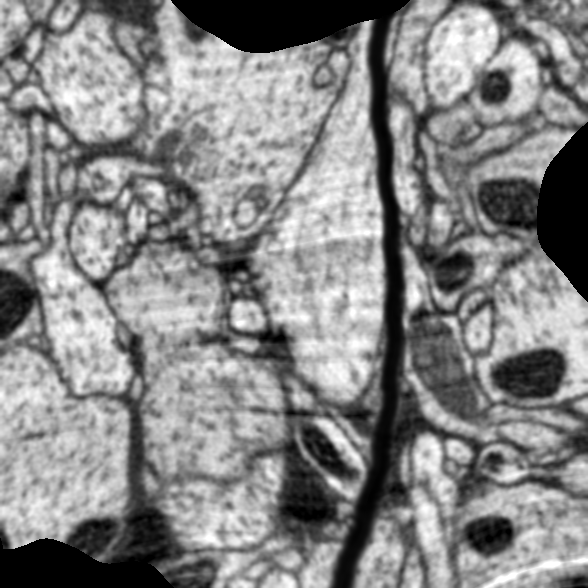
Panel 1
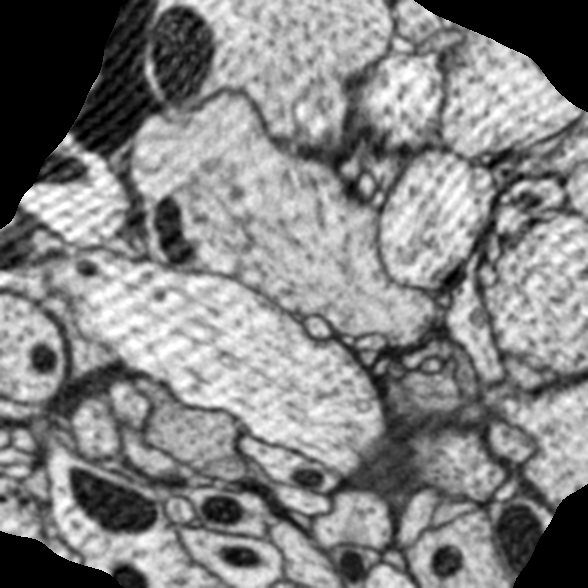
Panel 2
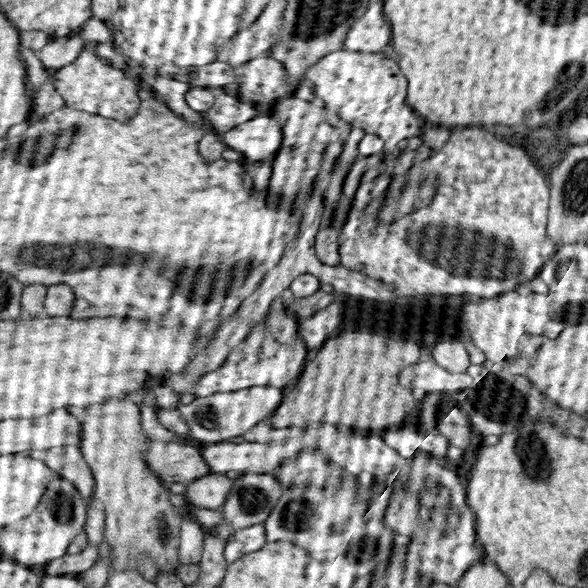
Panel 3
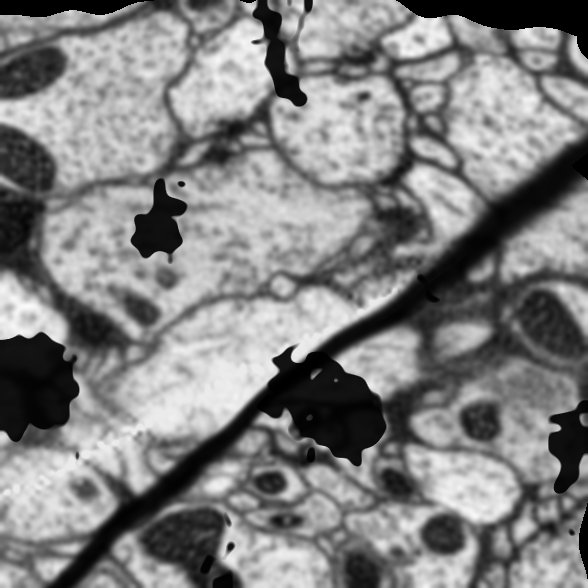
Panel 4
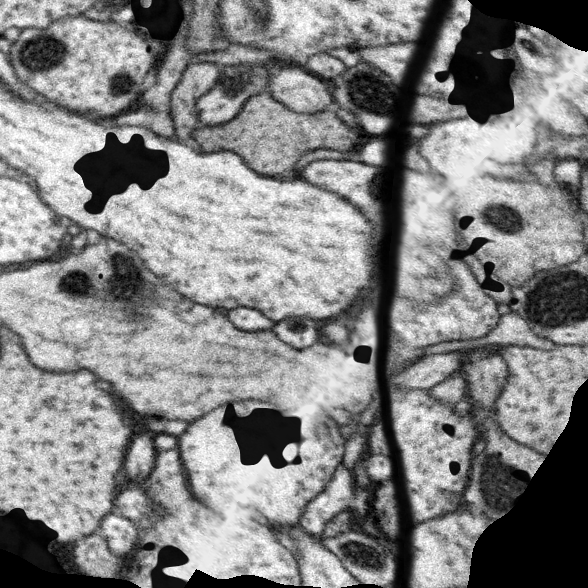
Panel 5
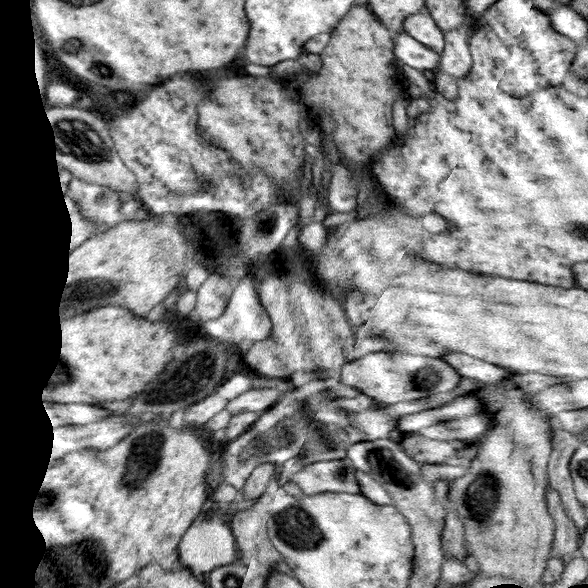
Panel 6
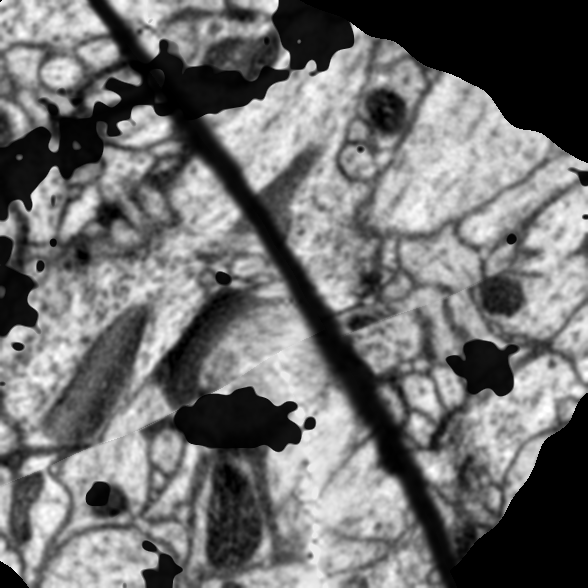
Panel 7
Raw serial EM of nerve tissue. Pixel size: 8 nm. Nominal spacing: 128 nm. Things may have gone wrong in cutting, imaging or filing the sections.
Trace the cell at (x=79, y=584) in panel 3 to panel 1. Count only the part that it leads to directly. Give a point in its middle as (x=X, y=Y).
(x=567, y=68)

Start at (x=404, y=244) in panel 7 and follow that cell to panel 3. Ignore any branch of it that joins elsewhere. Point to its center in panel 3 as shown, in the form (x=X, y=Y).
(x=140, y=518)

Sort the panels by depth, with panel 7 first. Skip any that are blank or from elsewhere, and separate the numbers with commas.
7, 3, 6, 1, 4, 2, 5

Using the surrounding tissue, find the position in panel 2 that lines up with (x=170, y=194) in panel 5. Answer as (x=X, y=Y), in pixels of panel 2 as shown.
(x=176, y=341)

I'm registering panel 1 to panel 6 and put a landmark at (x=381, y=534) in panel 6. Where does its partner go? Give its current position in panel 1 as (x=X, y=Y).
(x=530, y=297)

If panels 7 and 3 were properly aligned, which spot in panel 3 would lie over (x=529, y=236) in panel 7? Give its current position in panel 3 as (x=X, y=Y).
(x=26, y=461)

